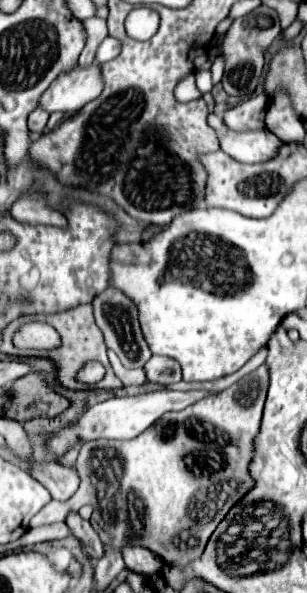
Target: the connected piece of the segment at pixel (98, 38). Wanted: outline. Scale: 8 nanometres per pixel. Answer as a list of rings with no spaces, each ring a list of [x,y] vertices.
[[[98,16],[82,20],[82,24],[84,24],[84,30],[86,30],[86,46],[84,46],[84,52],[80,54],[78,64],[80,66],[90,66],[94,62],[96,48],[108,36],[108,28],[106,28],[106,20],[102,20]]]

